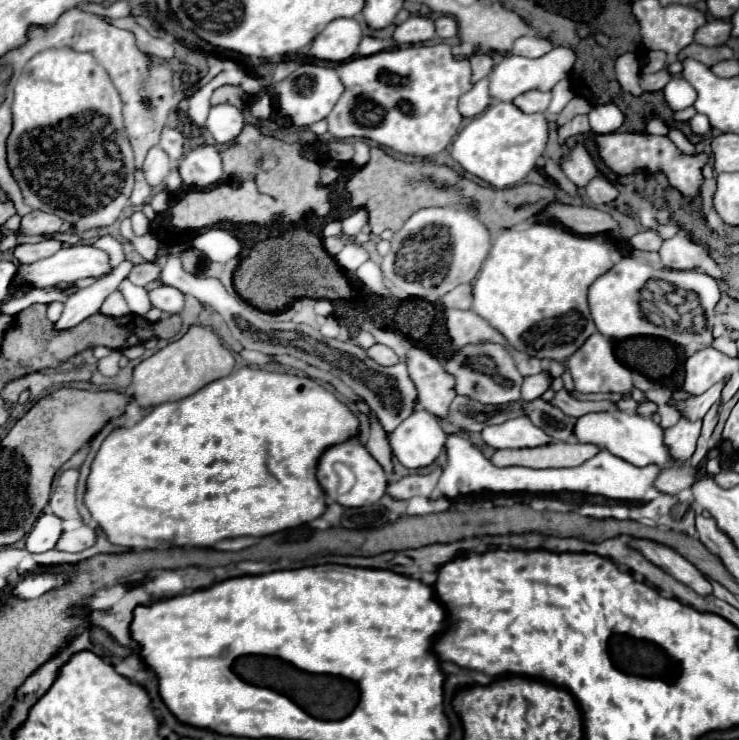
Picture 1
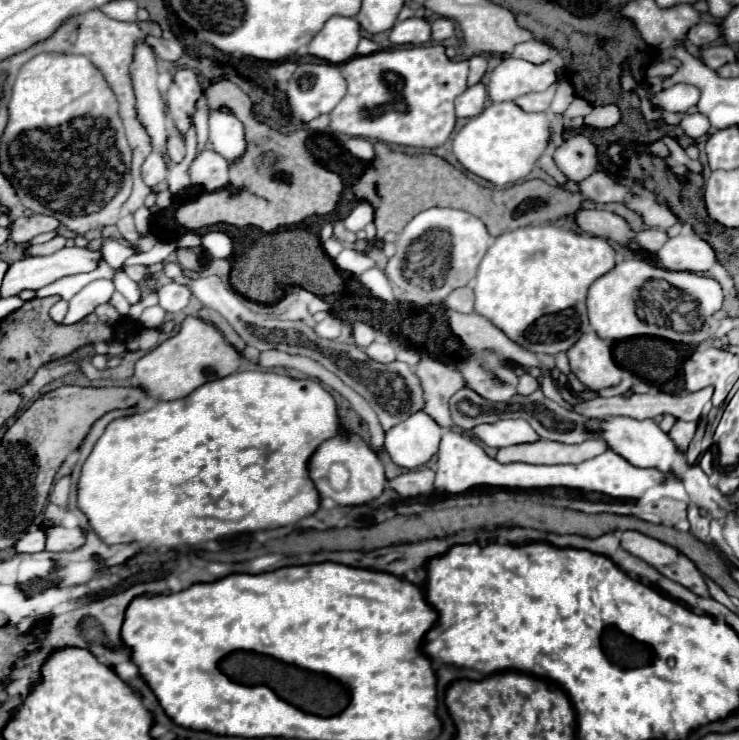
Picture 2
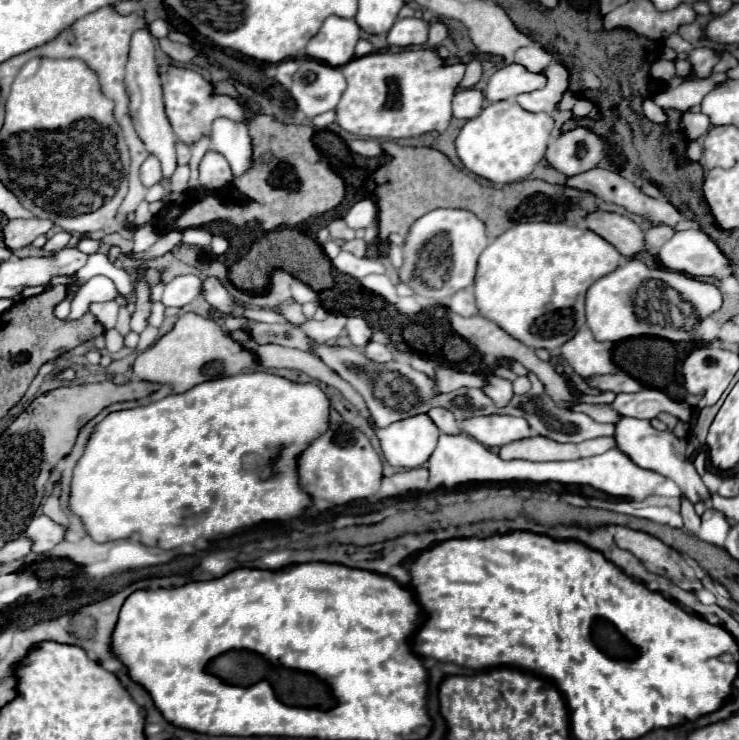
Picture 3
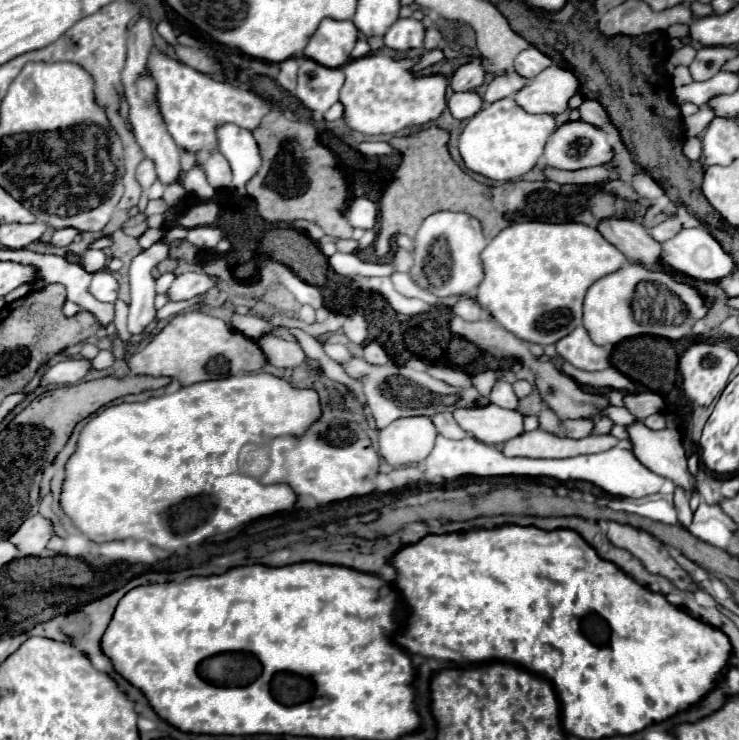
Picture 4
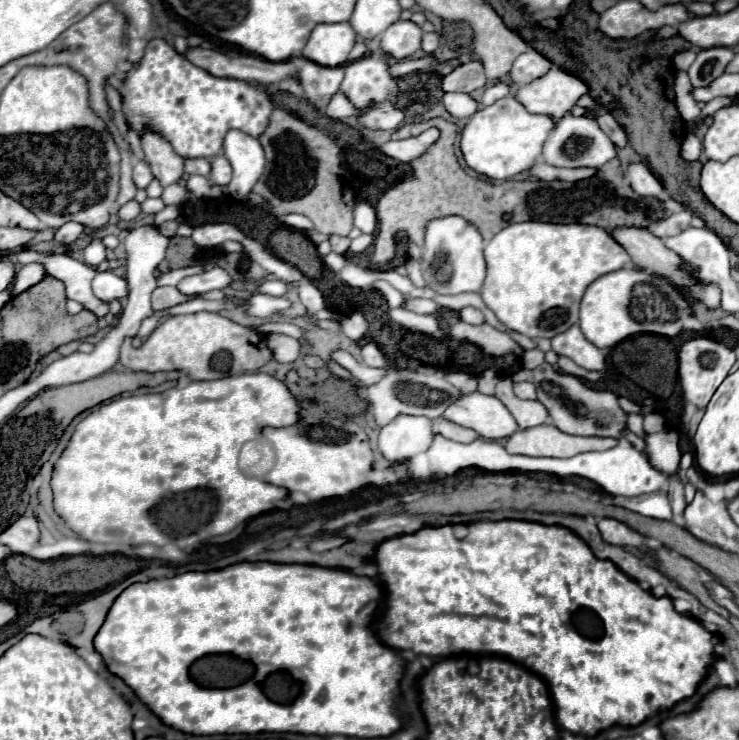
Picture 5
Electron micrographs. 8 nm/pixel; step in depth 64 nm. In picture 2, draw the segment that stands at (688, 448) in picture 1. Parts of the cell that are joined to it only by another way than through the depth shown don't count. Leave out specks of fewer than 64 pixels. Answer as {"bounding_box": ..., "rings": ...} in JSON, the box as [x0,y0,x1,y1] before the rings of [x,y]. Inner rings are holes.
{"bounding_box":[668,420,698,452],"rings":[[[676,420],[676,424],[672,426],[672,430],[668,432],[668,436],[672,438],[672,442],[676,444],[676,448],[680,452],[686,452],[694,434],[696,434],[698,422],[684,422],[684,420]]]}

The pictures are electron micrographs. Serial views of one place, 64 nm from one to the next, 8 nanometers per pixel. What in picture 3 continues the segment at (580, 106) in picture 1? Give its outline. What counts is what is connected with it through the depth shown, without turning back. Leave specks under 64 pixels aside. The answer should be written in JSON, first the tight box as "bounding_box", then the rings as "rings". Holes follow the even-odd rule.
{"bounding_box":[572,100,600,120],"rings":[[[578,100],[572,108],[572,116],[574,118],[592,118],[592,120],[600,120],[600,112],[598,108],[590,102],[590,100]]]}

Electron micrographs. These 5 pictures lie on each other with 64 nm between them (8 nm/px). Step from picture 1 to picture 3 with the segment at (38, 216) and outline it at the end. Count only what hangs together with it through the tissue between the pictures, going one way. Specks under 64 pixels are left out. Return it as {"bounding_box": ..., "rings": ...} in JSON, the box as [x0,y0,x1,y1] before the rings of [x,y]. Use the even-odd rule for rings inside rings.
{"bounding_box":[2,218,54,250],"rings":[[[30,218],[30,220],[10,220],[2,234],[4,234],[4,242],[6,246],[10,246],[10,250],[22,248],[32,244],[32,240],[40,234],[46,234],[50,228],[54,226],[52,220],[42,220],[42,218]]]}

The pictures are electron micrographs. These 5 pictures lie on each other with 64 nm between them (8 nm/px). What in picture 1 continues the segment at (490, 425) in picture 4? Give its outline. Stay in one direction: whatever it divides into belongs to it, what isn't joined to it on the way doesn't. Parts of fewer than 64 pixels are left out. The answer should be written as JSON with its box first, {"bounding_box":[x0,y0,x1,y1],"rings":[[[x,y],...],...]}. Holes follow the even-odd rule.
{"bounding_box":[482,416,554,448],"rings":[[[528,416],[506,420],[498,426],[486,426],[482,430],[482,440],[492,448],[536,448],[554,442],[542,428],[534,426]]]}

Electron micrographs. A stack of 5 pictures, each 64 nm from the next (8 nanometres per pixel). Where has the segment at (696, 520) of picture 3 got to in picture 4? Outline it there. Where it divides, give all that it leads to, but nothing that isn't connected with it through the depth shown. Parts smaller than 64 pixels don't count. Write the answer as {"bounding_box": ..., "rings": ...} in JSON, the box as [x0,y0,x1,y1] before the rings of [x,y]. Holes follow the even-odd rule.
{"bounding_box":[674,488,694,526],"rings":[[[676,488],[676,494],[674,494],[674,506],[676,506],[676,512],[678,512],[678,520],[682,526],[690,526],[692,524],[692,516],[694,512],[690,510],[690,502],[688,502],[688,494],[682,490],[682,488]]]}

